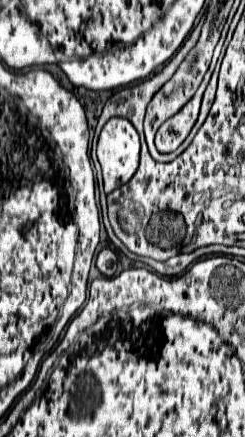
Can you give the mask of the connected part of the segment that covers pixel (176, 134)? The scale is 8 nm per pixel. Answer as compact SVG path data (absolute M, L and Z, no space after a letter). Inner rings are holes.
M199 87L199 91L193 95L193 99L181 109L181 113L173 115L169 121L165 121L165 125L159 127L157 135L155 135L155 145L161 153L171 153L175 151L189 135L189 131L193 129L197 115L199 115L199 105L201 105L201 97L203 97L205 87Z

